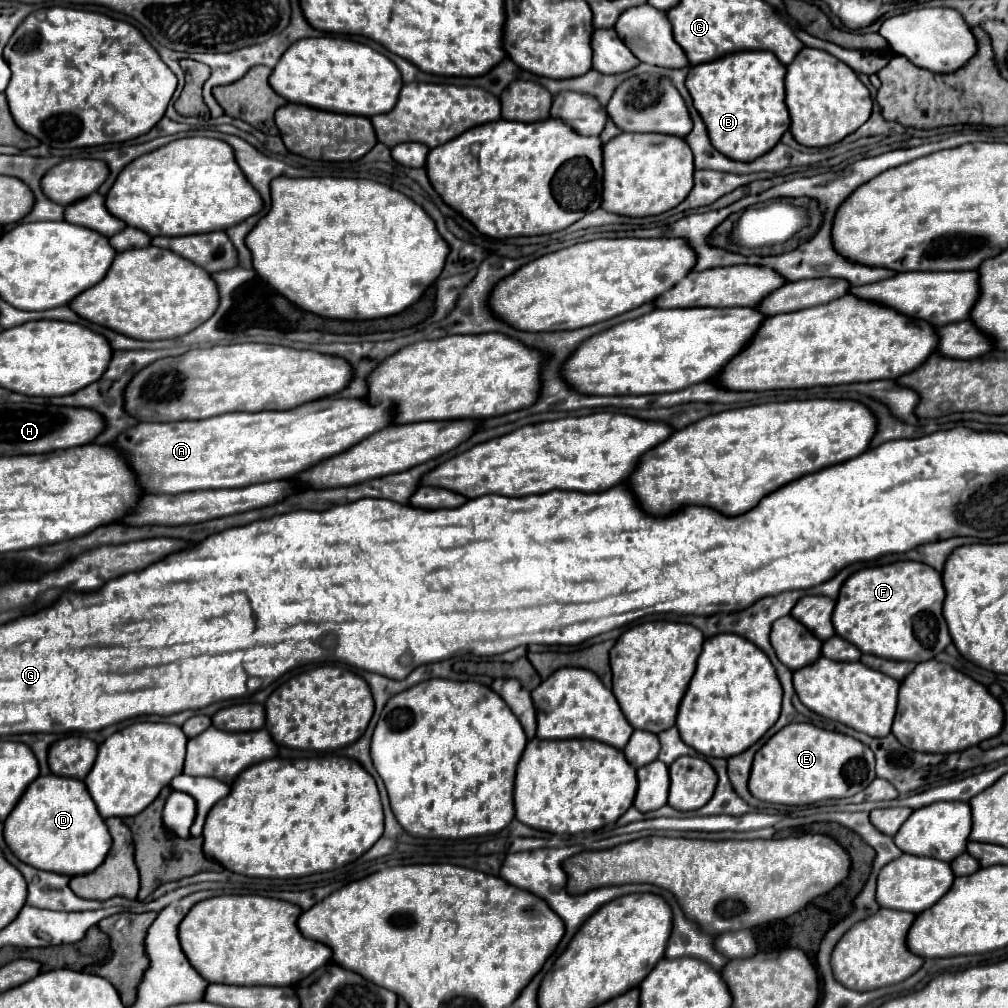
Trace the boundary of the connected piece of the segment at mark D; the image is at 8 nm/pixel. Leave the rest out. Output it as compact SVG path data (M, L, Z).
M38 776L16 808L4 822L4 838L10 850L26 864L58 872L66 876L78 876L86 872L94 872L98 864L106 858L110 850L110 832L96 810L96 804L90 800L86 792L86 784L76 778L64 776Z

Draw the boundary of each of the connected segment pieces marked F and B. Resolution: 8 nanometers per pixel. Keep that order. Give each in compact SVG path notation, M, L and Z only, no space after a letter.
M906 560L852 574L840 588L832 624L836 634L850 640L862 654L926 662L952 642L942 616L942 602L940 574L922 562Z
M768 50L732 52L690 68L686 88L718 152L750 162L780 142L790 124L784 104L784 74L786 66Z

